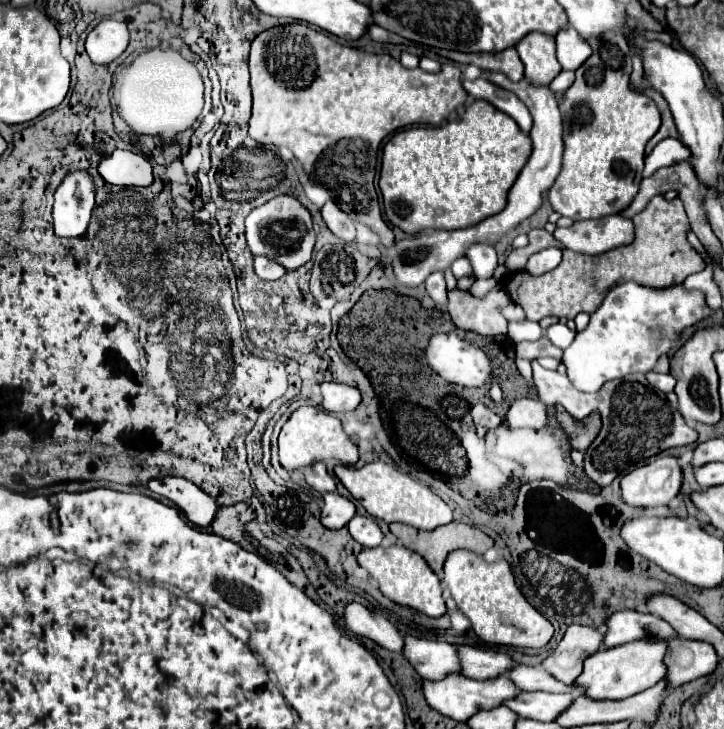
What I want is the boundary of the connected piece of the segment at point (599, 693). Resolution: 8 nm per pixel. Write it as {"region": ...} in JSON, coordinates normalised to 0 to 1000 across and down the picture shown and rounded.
{"region":[[[881,877],[845,890],[829,890],[807,907],[807,920],[793,934],[793,940],[807,942],[809,945],[807,953],[820,962],[831,962],[831,959],[854,962],[854,959],[873,956],[884,948],[892,948],[895,942],[906,940],[912,931],[920,929],[923,920],[917,909],[920,893],[923,893],[923,879],[903,879],[903,877]]]}

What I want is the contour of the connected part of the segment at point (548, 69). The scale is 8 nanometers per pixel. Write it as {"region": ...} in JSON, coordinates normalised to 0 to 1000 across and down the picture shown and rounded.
{"region":[[[727,48],[718,62],[713,62],[713,70],[718,70],[724,86],[724,108],[738,119],[757,119],[776,97],[768,81],[768,59],[757,48]]]}

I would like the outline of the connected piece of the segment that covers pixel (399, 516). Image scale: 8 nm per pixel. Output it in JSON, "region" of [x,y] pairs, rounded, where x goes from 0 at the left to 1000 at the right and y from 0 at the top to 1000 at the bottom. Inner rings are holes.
{"region":[[[517,632],[517,635],[508,635],[496,643],[468,636],[461,641],[461,649],[470,657],[470,663],[486,676],[486,682],[492,687],[497,687],[500,695],[514,709],[522,709],[533,717],[550,715],[550,717],[569,720],[575,726],[597,728],[597,726],[624,715],[624,698],[597,671],[580,665],[566,652],[544,643],[541,638],[533,638],[530,632]],[[503,652],[508,654],[508,660],[503,660]]]}

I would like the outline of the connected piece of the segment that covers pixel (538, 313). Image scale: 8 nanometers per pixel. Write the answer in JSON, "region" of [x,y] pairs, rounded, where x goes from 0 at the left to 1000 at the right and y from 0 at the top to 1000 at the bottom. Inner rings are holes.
{"region":[[[906,267],[887,292],[876,295],[873,303],[878,311],[873,336],[812,353],[779,342],[776,358],[768,369],[746,380],[738,380],[729,372],[704,374],[693,385],[696,396],[702,399],[704,410],[727,427],[732,440],[746,440],[754,432],[793,438],[798,429],[818,432],[834,413],[834,405],[859,385],[878,385],[901,396],[923,396],[928,391],[945,388],[950,377],[964,374],[975,366],[970,350],[948,331],[948,317],[953,309],[939,273],[920,276],[914,267]]]}

